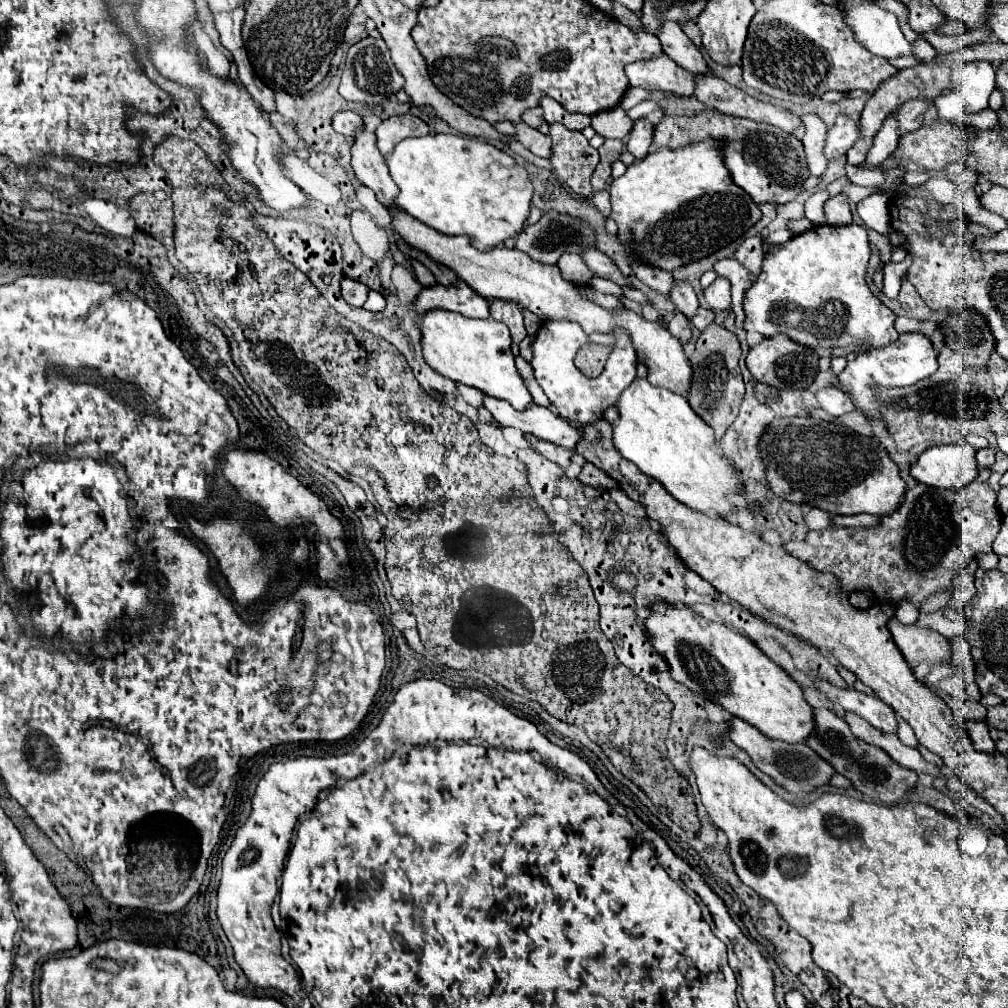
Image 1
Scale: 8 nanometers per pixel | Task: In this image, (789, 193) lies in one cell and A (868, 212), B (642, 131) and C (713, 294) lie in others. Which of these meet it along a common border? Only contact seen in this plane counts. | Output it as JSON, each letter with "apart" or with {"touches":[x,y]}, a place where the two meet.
{"A":"apart","B":{"touches":[653,134]},"C":"apart"}

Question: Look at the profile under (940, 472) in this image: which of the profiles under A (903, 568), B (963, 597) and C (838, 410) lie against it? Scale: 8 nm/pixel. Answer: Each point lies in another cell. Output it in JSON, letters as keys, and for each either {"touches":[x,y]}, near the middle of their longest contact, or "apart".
{"A":{"touches":[946,489]},"B":"apart","C":"apart"}

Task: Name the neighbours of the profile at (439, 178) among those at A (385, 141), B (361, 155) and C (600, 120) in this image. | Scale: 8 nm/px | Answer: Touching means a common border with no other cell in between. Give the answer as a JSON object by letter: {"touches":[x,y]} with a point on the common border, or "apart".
{"A":{"touches":[404,139]},"B":{"touches":[392,181]},"C":"apart"}

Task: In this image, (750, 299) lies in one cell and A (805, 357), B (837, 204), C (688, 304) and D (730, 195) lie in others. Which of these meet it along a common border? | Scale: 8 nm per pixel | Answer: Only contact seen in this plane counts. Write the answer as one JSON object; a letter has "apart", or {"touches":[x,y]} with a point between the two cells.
{"A":{"touches":[790,339]},"B":{"touches":[839,225]},"C":"apart","D":"apart"}

